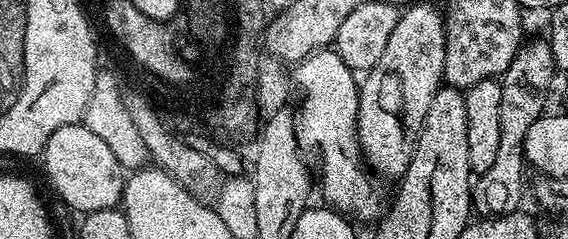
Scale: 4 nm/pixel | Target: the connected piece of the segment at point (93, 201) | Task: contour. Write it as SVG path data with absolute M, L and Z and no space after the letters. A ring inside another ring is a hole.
M71 123L58 129L48 139L48 144L42 152L44 171L52 182L54 190L60 194L60 199L68 207L73 207L79 213L110 209L117 206L124 198L126 169L114 157L110 145L90 133L80 123Z

